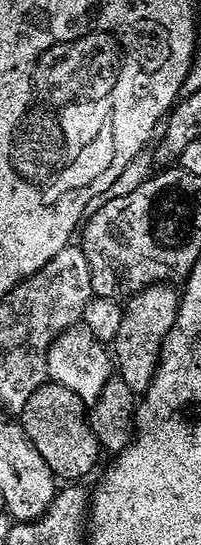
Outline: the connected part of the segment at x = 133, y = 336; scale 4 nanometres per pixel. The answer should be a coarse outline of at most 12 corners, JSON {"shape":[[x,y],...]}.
{"shape":[[172,283],[124,301],[111,356],[134,394],[153,377],[177,317]]}

